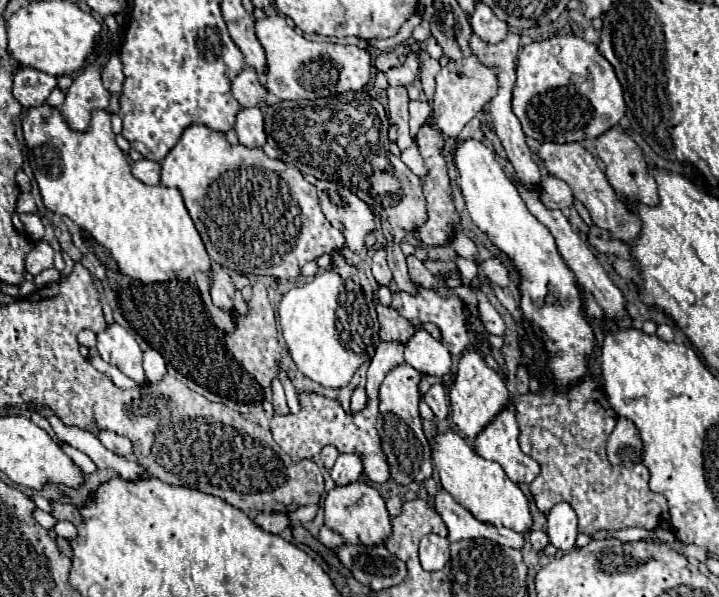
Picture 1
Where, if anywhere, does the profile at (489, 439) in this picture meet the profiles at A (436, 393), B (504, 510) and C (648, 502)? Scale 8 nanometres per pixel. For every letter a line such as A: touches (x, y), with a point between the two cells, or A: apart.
A: apart
B: touches (497, 463)
C: touches (519, 444)

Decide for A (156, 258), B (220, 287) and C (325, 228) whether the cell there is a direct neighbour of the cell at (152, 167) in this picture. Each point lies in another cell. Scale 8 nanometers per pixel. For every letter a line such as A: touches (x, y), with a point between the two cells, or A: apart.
A: touches (140, 179)
B: apart
C: touches (160, 173)

